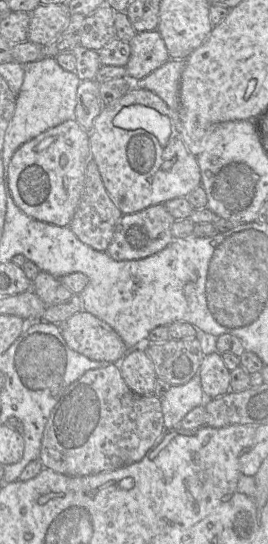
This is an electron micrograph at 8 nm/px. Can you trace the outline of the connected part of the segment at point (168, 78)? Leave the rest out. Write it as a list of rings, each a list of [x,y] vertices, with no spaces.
[[[169,59],[161,67],[135,83],[135,87],[149,89],[177,112],[180,106],[179,89],[185,60]]]

